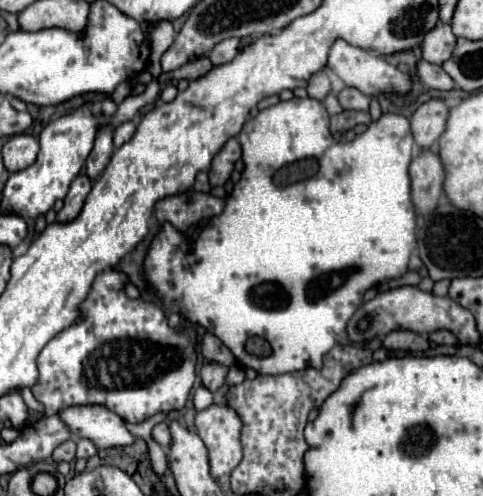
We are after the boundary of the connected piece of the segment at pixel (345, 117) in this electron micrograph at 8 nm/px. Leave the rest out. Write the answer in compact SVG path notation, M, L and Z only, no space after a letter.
M344 110L342 114L336 114L332 116L332 132L338 132L338 130L350 130L354 128L356 124L370 124L372 118L368 112L354 112L354 110Z

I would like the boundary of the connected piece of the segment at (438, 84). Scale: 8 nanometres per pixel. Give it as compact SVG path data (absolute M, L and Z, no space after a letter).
M426 60L416 62L416 74L426 88L434 88L434 90L452 90L454 88L452 78L442 70L442 66L430 64Z

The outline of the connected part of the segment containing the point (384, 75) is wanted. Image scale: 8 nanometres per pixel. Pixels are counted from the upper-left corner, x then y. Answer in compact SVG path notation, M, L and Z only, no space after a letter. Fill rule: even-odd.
M336 40L330 48L330 54L328 54L328 66L332 68L334 74L338 74L346 86L352 86L352 88L358 88L362 94L366 96L372 96L374 90L380 90L380 92L390 92L390 90L396 90L396 92L410 92L412 88L412 82L410 82L410 76L400 72L398 68L390 66L386 60L382 60L380 56L376 54L370 54L368 50L364 48L356 48L344 40Z

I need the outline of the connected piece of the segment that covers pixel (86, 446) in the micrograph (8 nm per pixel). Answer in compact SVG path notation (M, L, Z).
M78 438L76 444L78 444L76 458L92 458L92 456L96 454L96 446L92 444L92 440L88 440L88 438Z

